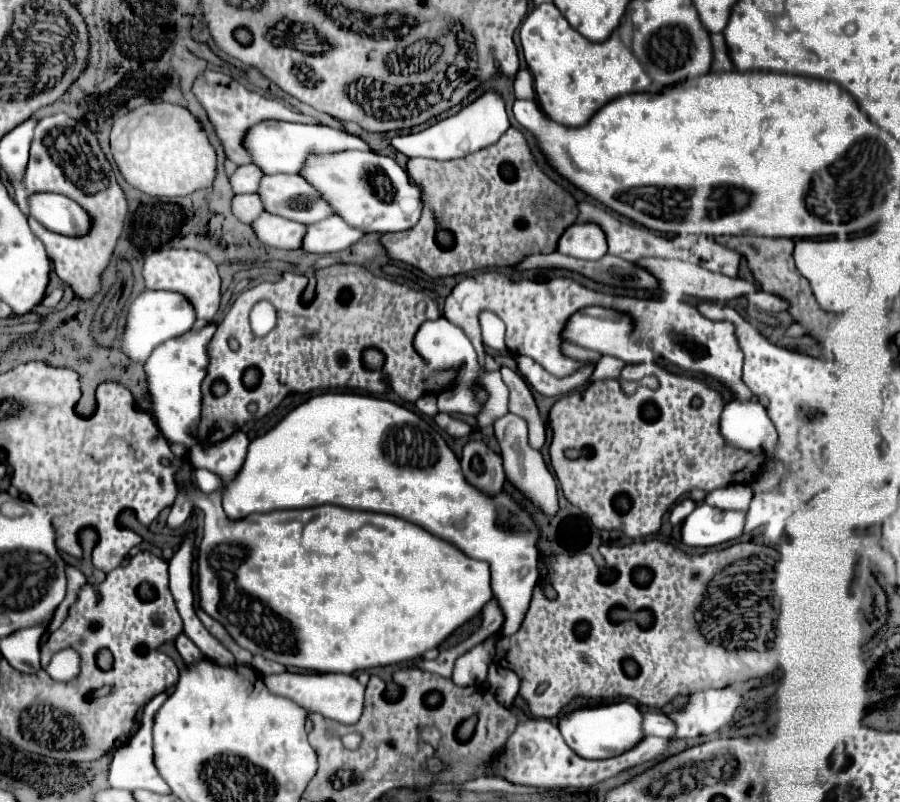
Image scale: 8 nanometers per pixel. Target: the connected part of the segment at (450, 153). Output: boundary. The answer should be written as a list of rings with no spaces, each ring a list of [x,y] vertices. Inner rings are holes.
[[[488,90],[482,96],[478,96],[472,104],[464,106],[454,116],[440,120],[438,124],[406,136],[392,138],[392,146],[406,154],[408,158],[420,156],[420,158],[432,158],[432,160],[452,160],[462,158],[466,154],[474,154],[482,148],[488,148],[500,140],[500,136],[510,128],[510,120],[506,114],[506,102],[496,90]]]

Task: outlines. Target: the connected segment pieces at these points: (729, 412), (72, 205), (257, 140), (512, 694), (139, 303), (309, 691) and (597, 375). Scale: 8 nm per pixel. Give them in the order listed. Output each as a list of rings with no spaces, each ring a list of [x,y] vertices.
[[[732,400],[732,402],[728,402],[724,406],[722,416],[720,416],[720,434],[722,434],[722,438],[730,446],[736,446],[740,450],[746,450],[746,452],[752,452],[752,454],[756,454],[756,452],[768,452],[768,464],[764,464],[762,470],[760,470],[760,474],[752,482],[748,482],[746,486],[756,488],[764,478],[768,478],[774,472],[776,462],[778,462],[778,456],[776,456],[776,450],[778,450],[778,432],[776,432],[774,424],[766,416],[766,410],[762,408],[762,404],[758,400],[752,400],[752,402],[736,402],[736,400]]]
[[[30,194],[28,210],[30,216],[34,216],[42,226],[58,234],[76,236],[86,234],[86,230],[90,228],[90,218],[86,210],[80,210],[80,206],[74,200],[62,194]]]
[[[264,120],[254,124],[250,130],[246,130],[246,136],[242,138],[242,146],[246,146],[246,152],[252,158],[252,164],[258,166],[263,176],[274,176],[280,172],[294,174],[304,166],[306,154],[310,152],[338,152],[338,150],[370,150],[360,138],[344,136],[344,138],[330,138],[330,126],[322,124],[294,124],[294,122],[282,122],[282,120]]]
[[[492,664],[490,670],[488,670],[488,682],[490,682],[492,696],[500,704],[510,706],[512,700],[516,698],[516,694],[518,694],[518,676],[510,670],[502,670],[496,664]]]
[[[142,292],[128,308],[128,316],[126,316],[126,328],[120,336],[120,350],[126,358],[130,358],[132,362],[140,362],[144,364],[150,356],[150,352],[176,336],[186,334],[196,322],[196,314],[194,308],[190,306],[190,302],[176,292]]]
[[[282,672],[264,676],[264,682],[272,694],[284,696],[300,704],[312,714],[320,714],[324,718],[342,722],[342,724],[356,724],[362,716],[364,706],[364,686],[352,674],[294,674]]]
[[[602,356],[602,358],[598,360],[598,364],[596,364],[596,370],[594,370],[594,374],[590,376],[590,380],[618,378],[624,366],[626,366],[626,364],[624,364],[622,360],[616,360],[616,358],[612,358],[612,356]]]

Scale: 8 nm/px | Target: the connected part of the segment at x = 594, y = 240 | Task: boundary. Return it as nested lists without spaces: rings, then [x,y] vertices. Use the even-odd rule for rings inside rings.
[[[572,224],[562,234],[558,252],[580,260],[598,260],[608,252],[606,236],[594,224]]]

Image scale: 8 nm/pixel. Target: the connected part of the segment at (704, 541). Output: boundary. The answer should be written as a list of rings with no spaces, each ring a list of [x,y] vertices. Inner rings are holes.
[[[698,504],[684,520],[682,542],[686,546],[716,546],[738,538],[744,532],[746,510],[720,510],[716,506]]]

